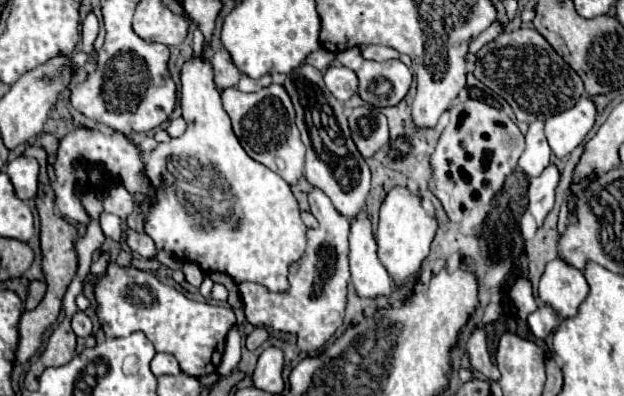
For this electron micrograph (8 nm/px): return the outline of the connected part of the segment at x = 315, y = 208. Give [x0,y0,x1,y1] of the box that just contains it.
[237,189,351,355]

